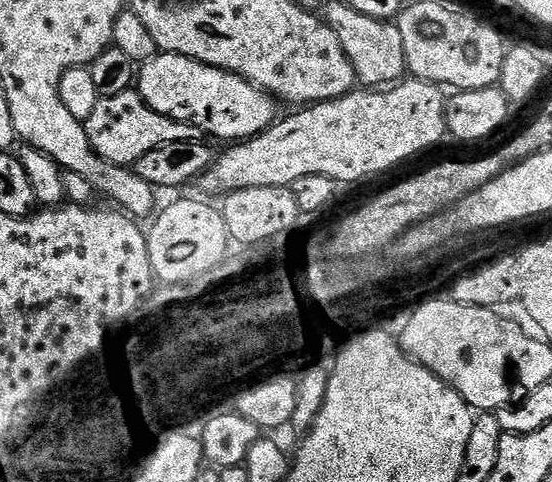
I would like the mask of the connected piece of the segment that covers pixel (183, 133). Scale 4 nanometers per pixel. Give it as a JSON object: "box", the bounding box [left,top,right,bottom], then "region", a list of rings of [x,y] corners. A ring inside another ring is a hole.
{"box":[85,90,201,166],"region":[[[135,90],[100,98],[85,127],[96,156],[112,166],[133,166],[149,150],[157,150],[157,146],[182,140],[198,141],[201,136],[192,124],[157,114]]]}

